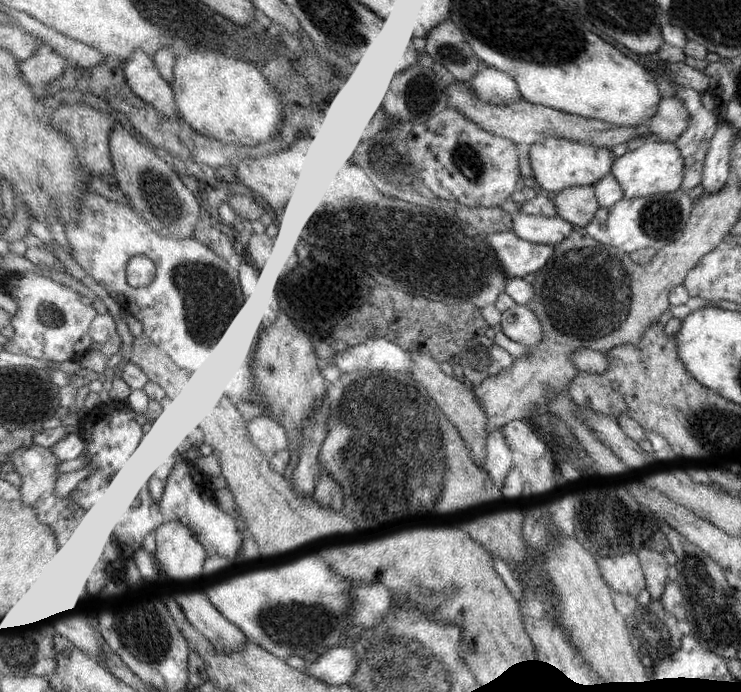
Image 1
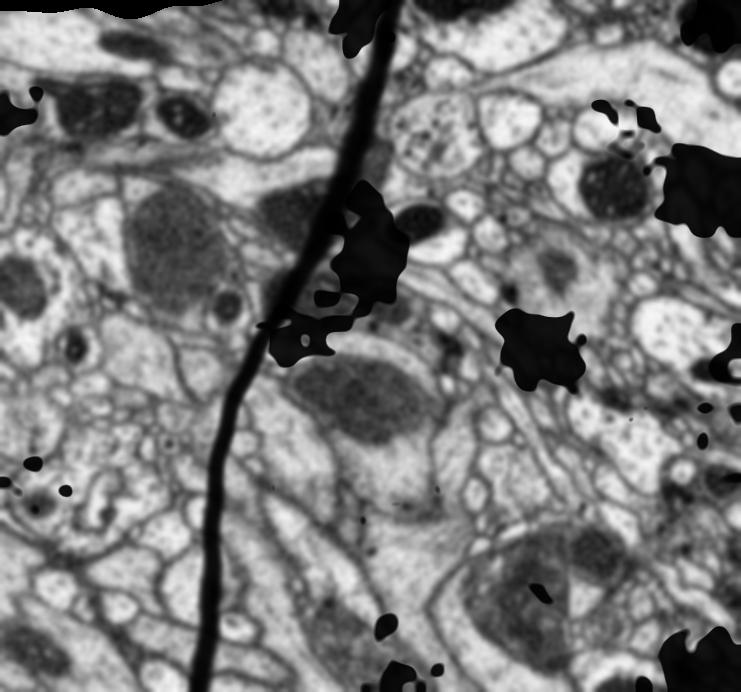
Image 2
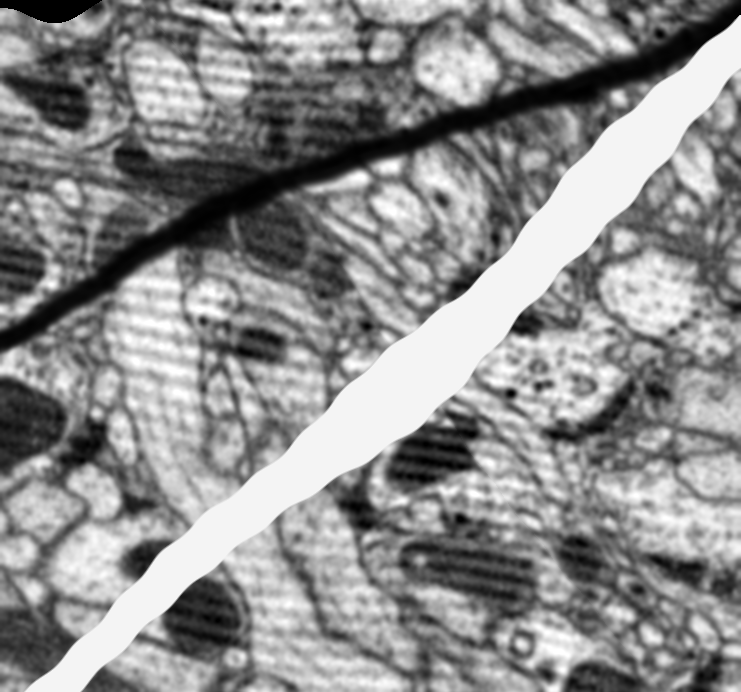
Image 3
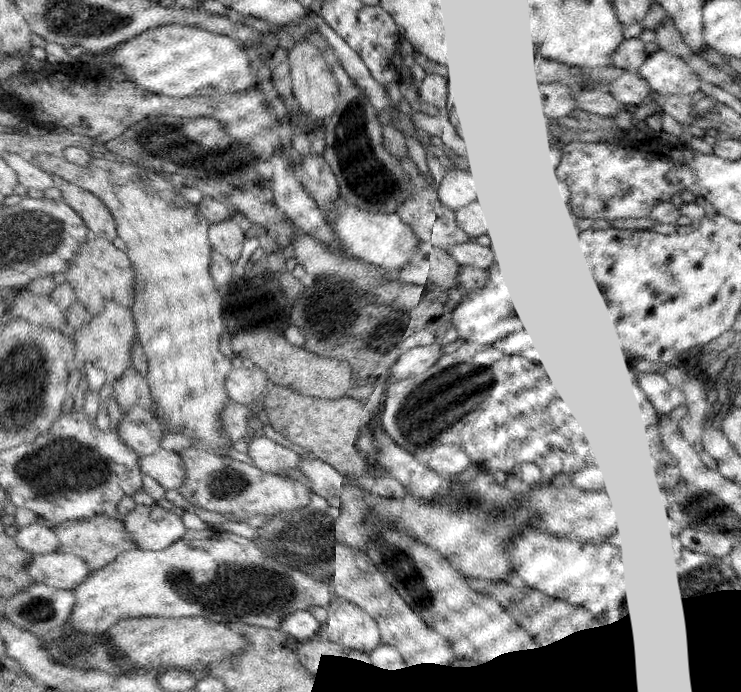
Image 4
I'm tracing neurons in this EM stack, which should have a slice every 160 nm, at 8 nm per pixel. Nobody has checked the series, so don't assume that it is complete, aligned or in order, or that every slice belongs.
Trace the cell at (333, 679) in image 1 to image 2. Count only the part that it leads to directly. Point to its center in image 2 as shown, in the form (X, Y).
(234, 628)

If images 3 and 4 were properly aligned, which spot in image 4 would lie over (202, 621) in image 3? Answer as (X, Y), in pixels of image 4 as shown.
(265, 593)

